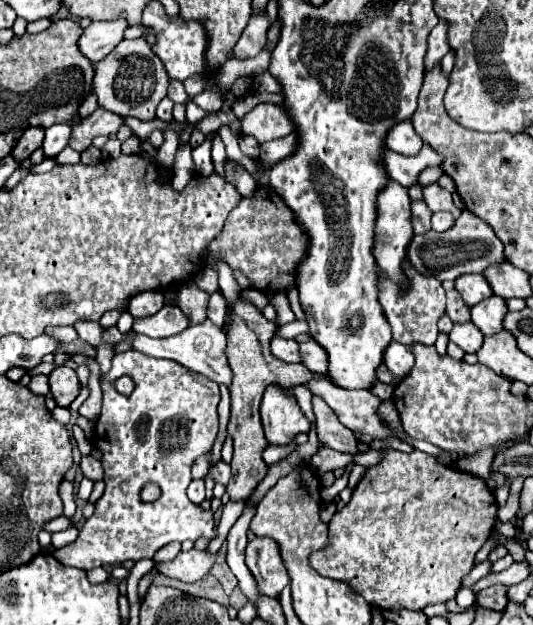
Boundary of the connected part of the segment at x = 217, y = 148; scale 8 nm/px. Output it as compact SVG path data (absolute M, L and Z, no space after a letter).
M211 134L211 156L213 156L213 162L215 162L215 170L221 174L223 172L223 162L227 160L227 154L225 154L225 144L221 140L219 134Z

